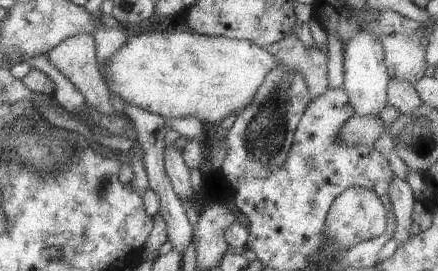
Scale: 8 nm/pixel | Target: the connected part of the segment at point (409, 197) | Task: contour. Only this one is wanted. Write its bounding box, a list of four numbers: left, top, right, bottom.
[390,176,417,245]

